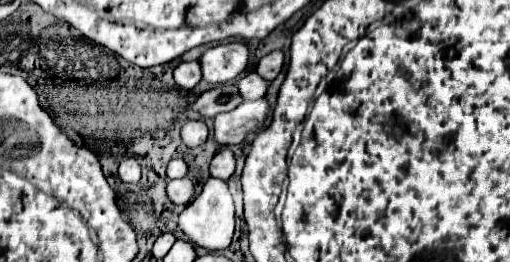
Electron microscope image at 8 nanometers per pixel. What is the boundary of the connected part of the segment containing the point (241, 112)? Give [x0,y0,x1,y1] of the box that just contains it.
[213,101,267,147]

